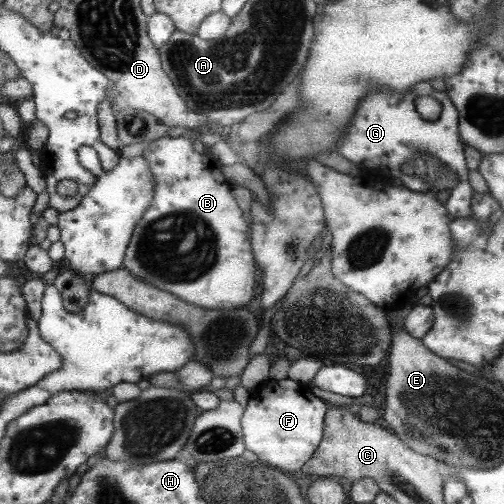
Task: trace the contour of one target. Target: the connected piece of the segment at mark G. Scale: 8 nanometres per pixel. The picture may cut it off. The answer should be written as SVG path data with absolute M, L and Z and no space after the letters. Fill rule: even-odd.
M418 82L416 84L416 88L410 88L410 92L408 94L388 94L386 90L380 90L378 94L368 94L362 102L360 102L360 106L358 106L358 110L356 110L356 114L354 114L354 120L352 120L352 124L350 126L346 126L346 130L344 130L344 134L342 134L338 140L336 140L336 151L350 160L350 162L354 162L360 166L363 171L366 170L377 170L382 174L382 170L390 170L390 176L394 176L394 178L400 178L402 182L404 182L403 186L406 188L424 193L429 191L432 186L430 183L426 184L426 182L422 182L420 178L414 178L414 176L406 176L402 170L400 170L400 166L408 160L408 158L412 158L414 154L418 154L418 152L428 152L428 154L420 154L422 156L422 160L438 160L438 174L444 174L444 172L440 172L440 164L444 164L444 166L448 166L448 170L452 171L455 177L458 177L458 182L454 181L454 186L450 188L446 195L444 195L444 206L447 207L448 212L454 218L466 218L472 217L472 208L474 206L474 192L472 192L472 186L470 186L470 182L468 182L468 168L466 168L466 156L464 156L464 146L462 146L462 142L460 142L460 137L458 136L458 108L455 106L455 103L451 101L450 96L444 92L440 92L434 89L434 86L430 84L430 82ZM418 96L430 96L430 98L434 98L440 102L442 106L442 116L436 120L436 122L426 122L426 120L422 120L420 118L420 114L416 112L416 106L414 106L414 102L416 102L416 98Z

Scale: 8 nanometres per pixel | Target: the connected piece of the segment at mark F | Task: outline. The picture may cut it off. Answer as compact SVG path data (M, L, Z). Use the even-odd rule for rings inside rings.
M268 378L251 393L244 409L241 428L245 448L254 452L258 461L280 471L293 473L300 470L312 458L312 454L322 441L327 408L327 402L318 398L305 384L297 383L289 378L284 378L284 380Z

